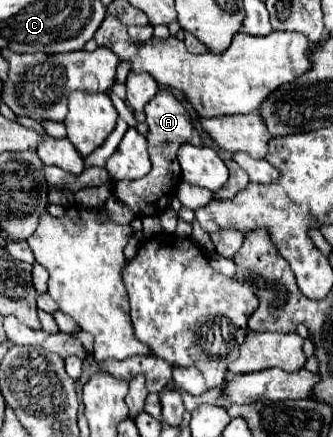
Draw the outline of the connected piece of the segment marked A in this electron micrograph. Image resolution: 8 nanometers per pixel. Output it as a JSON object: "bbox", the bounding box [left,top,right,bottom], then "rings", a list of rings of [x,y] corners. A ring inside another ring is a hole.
{"bbox":[114,88,204,216],"rings":[[[166,88],[158,90],[156,96],[144,106],[144,114],[146,114],[146,124],[148,124],[148,152],[150,152],[150,160],[152,160],[152,170],[138,180],[122,180],[122,182],[114,182],[114,196],[118,196],[122,202],[126,202],[130,206],[130,210],[136,216],[158,216],[162,214],[168,206],[170,200],[176,194],[178,182],[180,182],[180,166],[176,166],[176,152],[182,144],[190,142],[190,144],[204,144],[200,134],[196,132],[190,112],[184,108],[184,104]]]}

